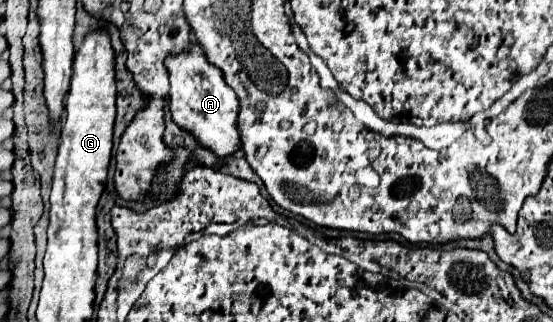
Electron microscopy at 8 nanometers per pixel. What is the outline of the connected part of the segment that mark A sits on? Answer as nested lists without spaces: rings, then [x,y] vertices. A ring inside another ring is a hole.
[[[194,42],[190,50],[170,56],[166,60],[166,68],[170,72],[172,120],[190,136],[194,136],[200,146],[212,150],[220,160],[238,152],[242,148],[242,136],[238,130],[238,96],[230,86],[226,86],[222,72],[206,62],[202,48]]]

